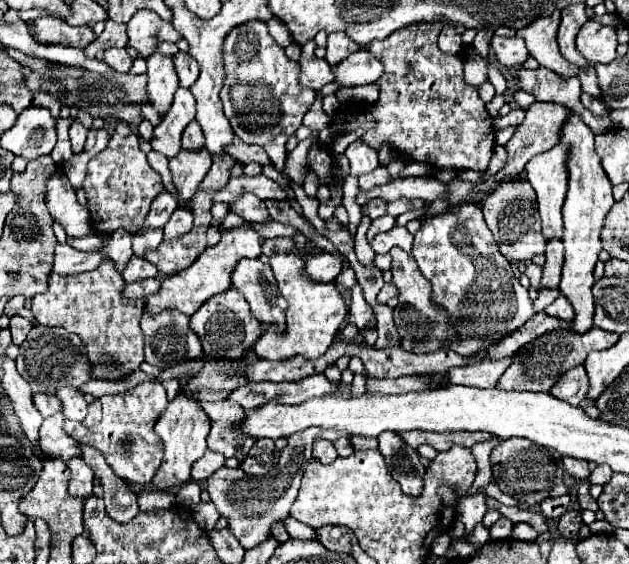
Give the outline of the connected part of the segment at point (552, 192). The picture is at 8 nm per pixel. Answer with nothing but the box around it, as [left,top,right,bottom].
[526,144,568,238]

